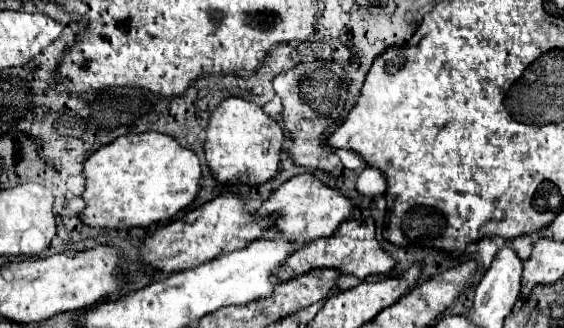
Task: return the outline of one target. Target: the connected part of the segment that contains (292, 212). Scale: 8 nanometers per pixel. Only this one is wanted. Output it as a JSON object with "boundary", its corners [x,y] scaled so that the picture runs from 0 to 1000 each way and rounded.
{"boundary":[[[539,524],[511,555],[504,555],[457,640],[457,659],[475,659],[475,652],[493,652],[486,695],[493,695],[507,726],[528,732],[532,744],[553,738],[567,720],[585,720],[592,695],[599,695],[610,671],[621,665],[628,640],[628,622],[617,598],[610,598],[599,573],[589,573],[574,555],[567,555],[557,530]]]}

